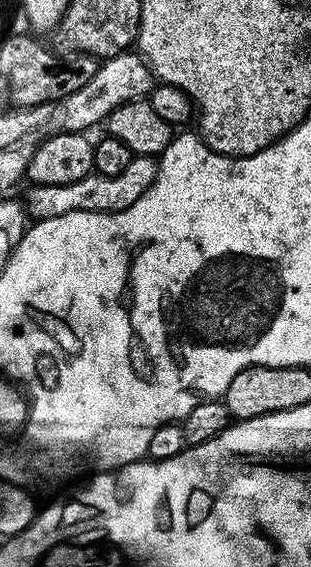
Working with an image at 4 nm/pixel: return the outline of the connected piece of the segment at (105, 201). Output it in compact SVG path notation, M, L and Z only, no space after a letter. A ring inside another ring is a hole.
M133 156L130 167L122 175L102 175L93 172L88 177L78 179L78 183L65 185L32 185L29 188L26 212L29 218L45 221L51 217L61 217L70 211L90 211L91 213L117 213L142 199L156 178L157 158Z

